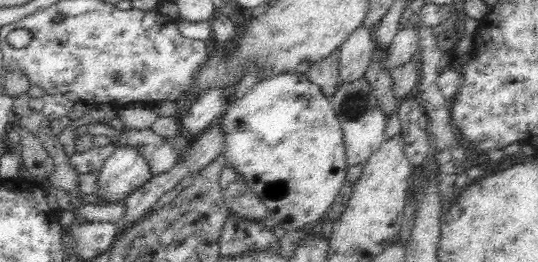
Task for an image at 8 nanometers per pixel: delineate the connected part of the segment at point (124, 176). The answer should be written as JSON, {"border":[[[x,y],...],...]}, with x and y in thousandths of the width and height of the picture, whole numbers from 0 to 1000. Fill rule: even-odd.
{"border":[[[242,553],[216,561],[182,660],[177,744],[195,756],[197,782],[216,763],[230,771],[242,737],[286,668],[260,569]]]}

